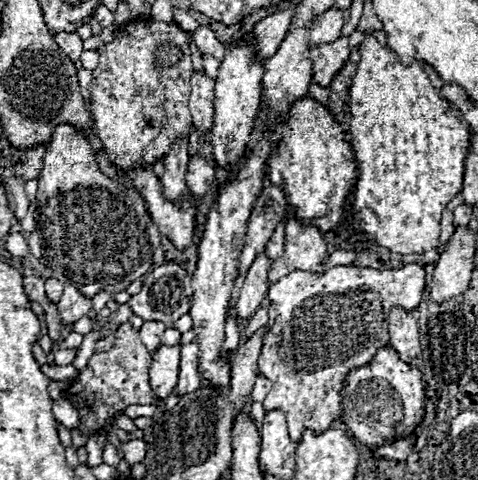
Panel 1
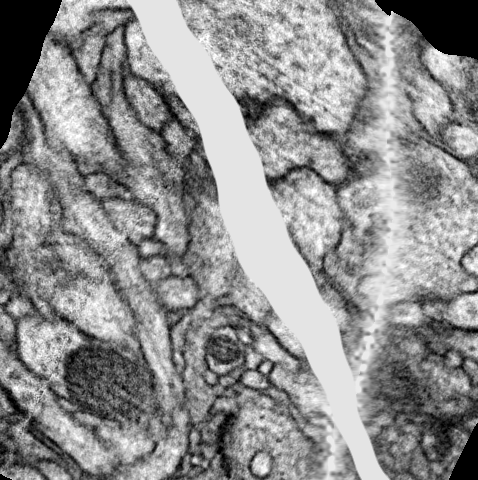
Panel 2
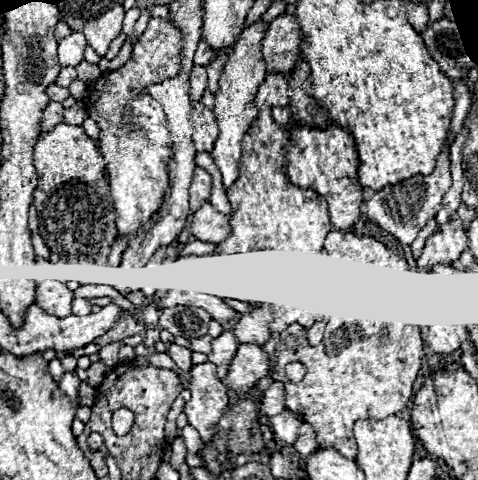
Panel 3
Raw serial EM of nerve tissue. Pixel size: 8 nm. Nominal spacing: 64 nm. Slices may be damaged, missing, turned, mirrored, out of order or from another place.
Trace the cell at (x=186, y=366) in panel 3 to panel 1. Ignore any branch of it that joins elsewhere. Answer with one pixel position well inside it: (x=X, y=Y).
(x=150, y=333)

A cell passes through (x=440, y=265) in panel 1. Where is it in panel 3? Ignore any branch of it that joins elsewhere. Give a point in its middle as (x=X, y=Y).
(x=444, y=246)

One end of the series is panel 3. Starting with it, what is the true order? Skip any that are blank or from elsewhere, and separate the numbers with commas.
3, 2, 1

